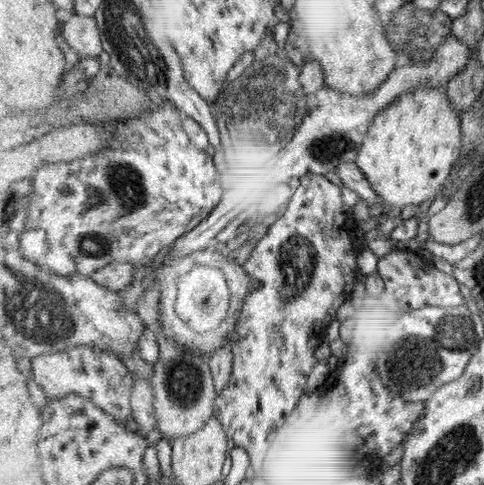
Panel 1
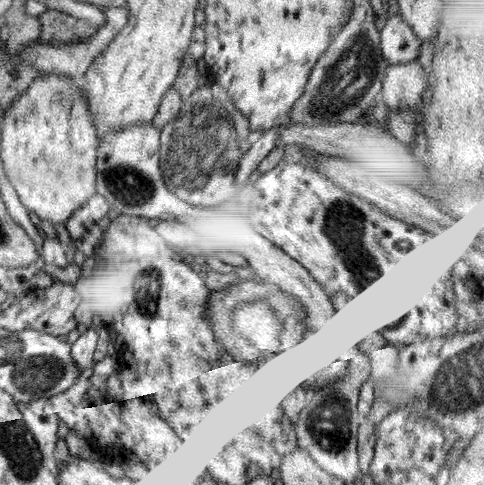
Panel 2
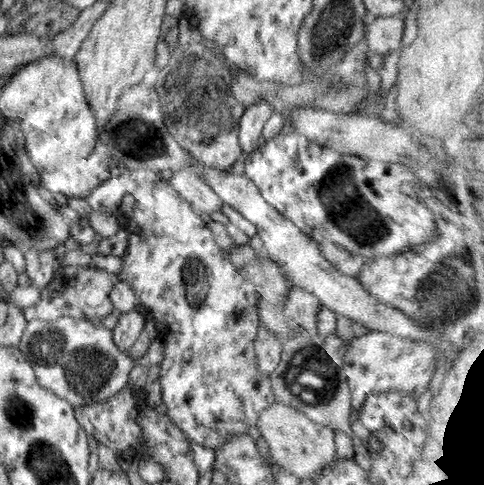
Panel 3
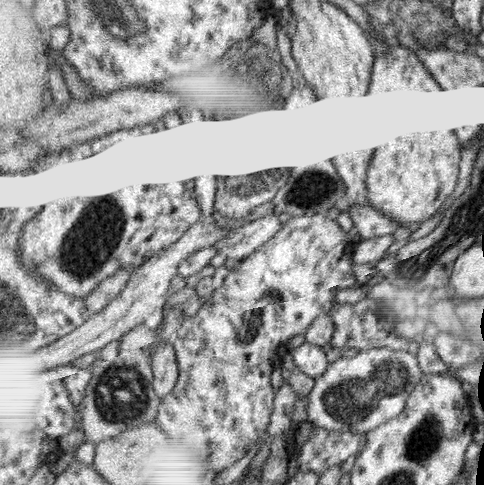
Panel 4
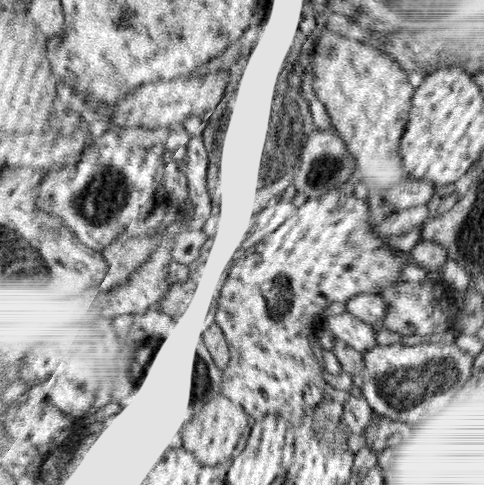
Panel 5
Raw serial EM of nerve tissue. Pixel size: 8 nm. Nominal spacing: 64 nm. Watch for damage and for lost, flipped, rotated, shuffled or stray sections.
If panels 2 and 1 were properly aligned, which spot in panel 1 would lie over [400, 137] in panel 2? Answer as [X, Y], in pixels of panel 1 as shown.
[84, 81]

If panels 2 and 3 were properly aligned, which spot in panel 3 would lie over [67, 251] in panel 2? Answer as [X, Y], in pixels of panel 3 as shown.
[95, 228]

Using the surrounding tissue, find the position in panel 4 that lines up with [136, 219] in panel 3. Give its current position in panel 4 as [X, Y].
[337, 249]

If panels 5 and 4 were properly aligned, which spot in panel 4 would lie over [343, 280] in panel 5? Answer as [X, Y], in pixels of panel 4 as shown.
[303, 306]

